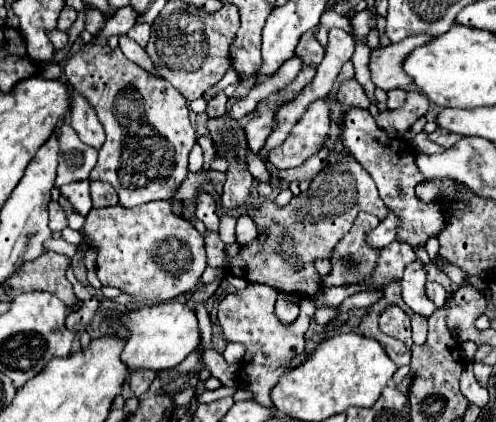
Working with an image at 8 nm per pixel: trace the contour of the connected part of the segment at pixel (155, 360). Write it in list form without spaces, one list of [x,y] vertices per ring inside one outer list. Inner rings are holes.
[[[179,301],[143,305],[127,313],[115,313],[109,309],[107,313],[105,321],[109,323],[119,321],[119,325],[125,329],[125,349],[121,361],[125,361],[131,373],[137,373],[137,369],[151,369],[151,371],[171,369],[179,365],[201,341],[195,313],[185,303]],[[107,313],[111,313],[111,317],[107,317]]]

